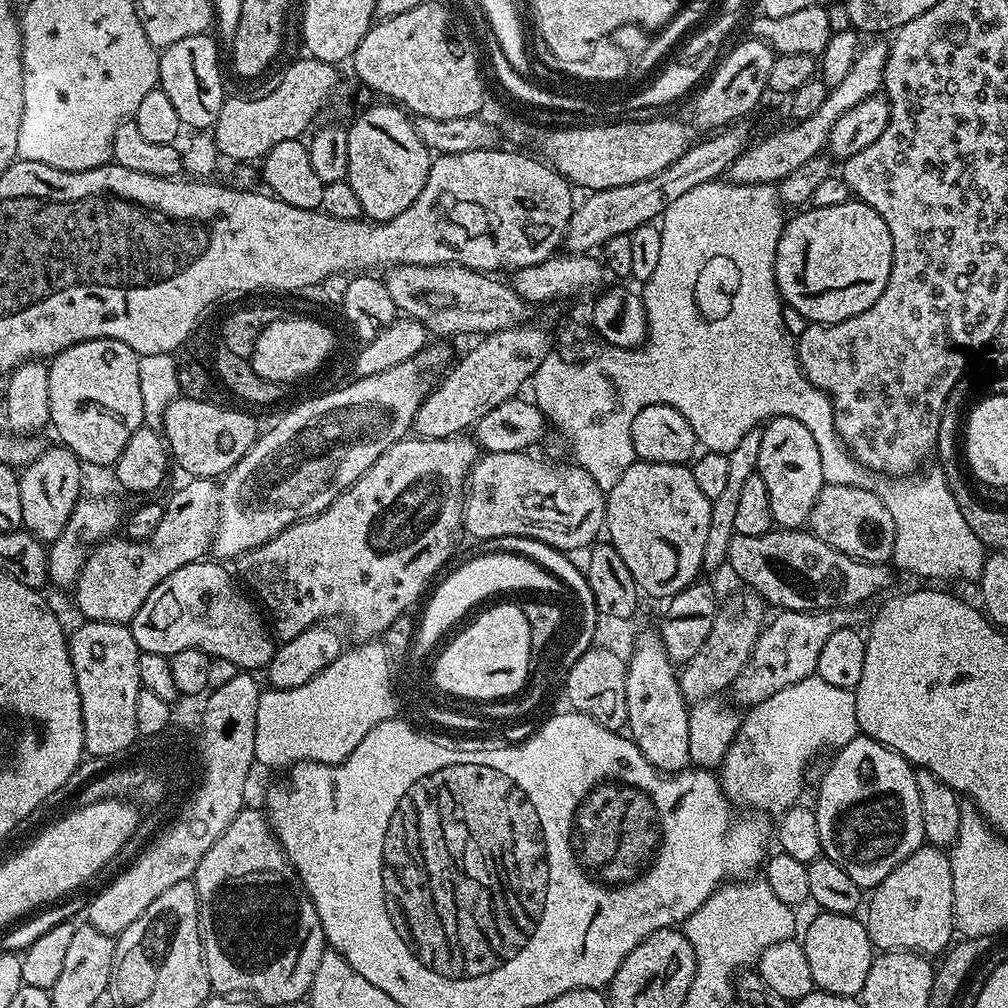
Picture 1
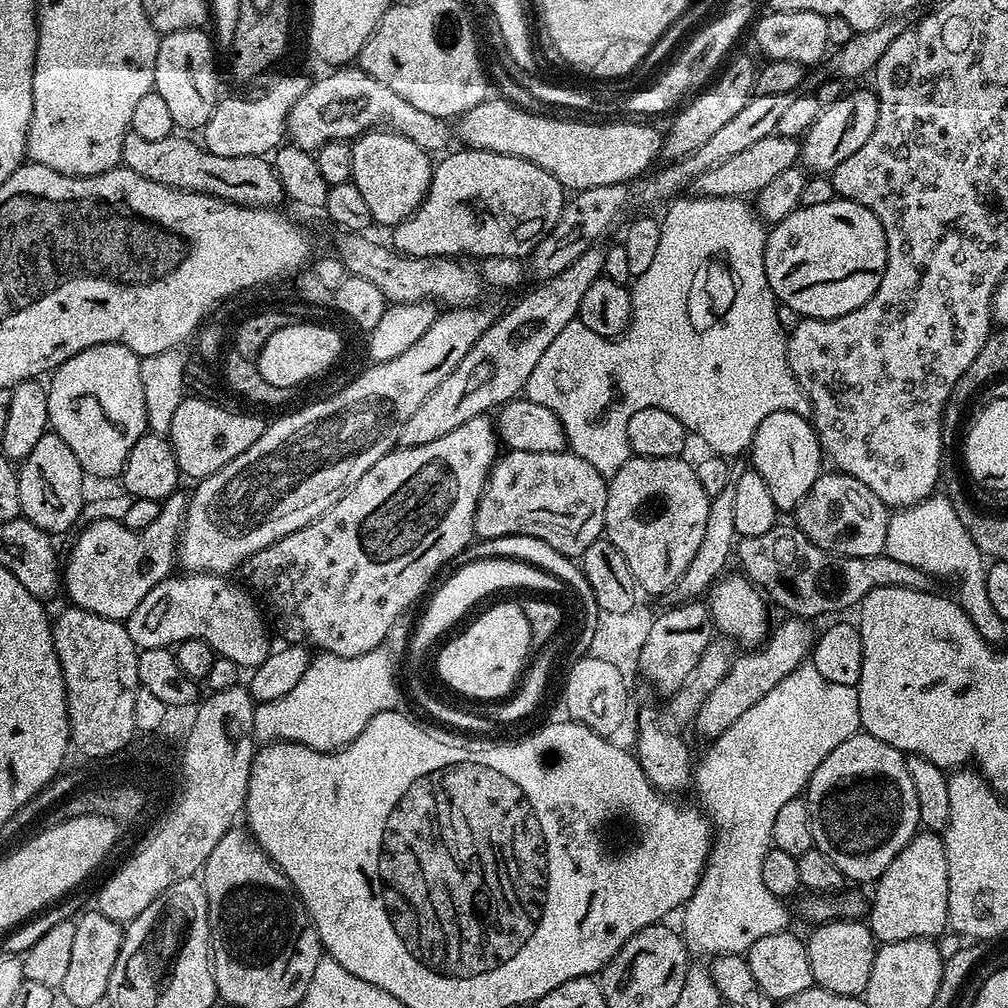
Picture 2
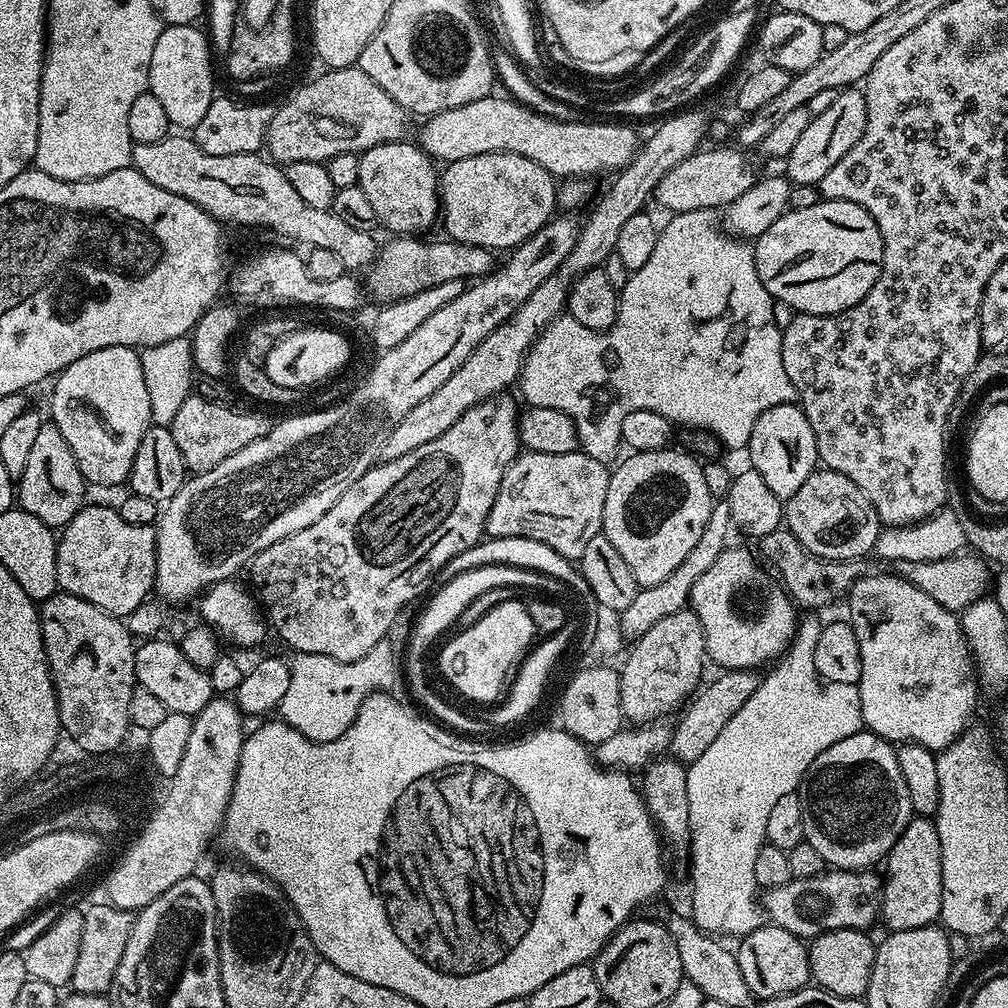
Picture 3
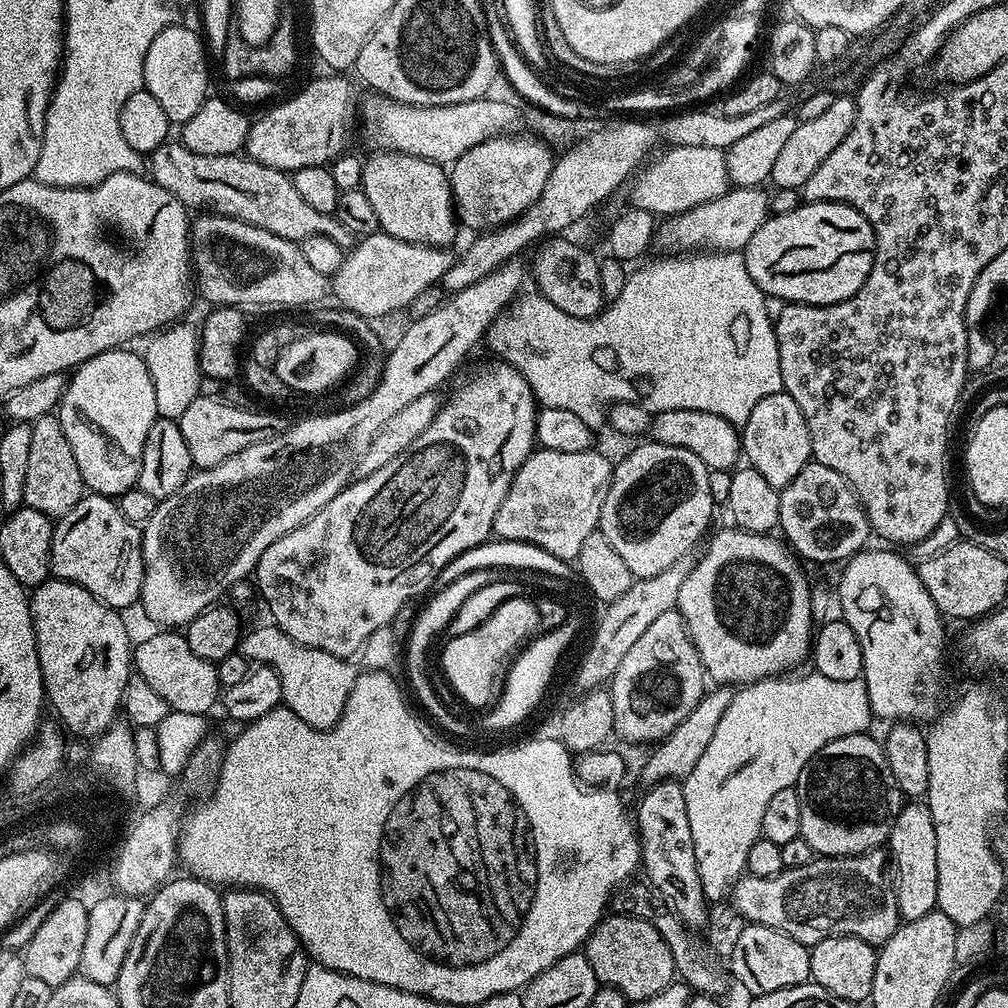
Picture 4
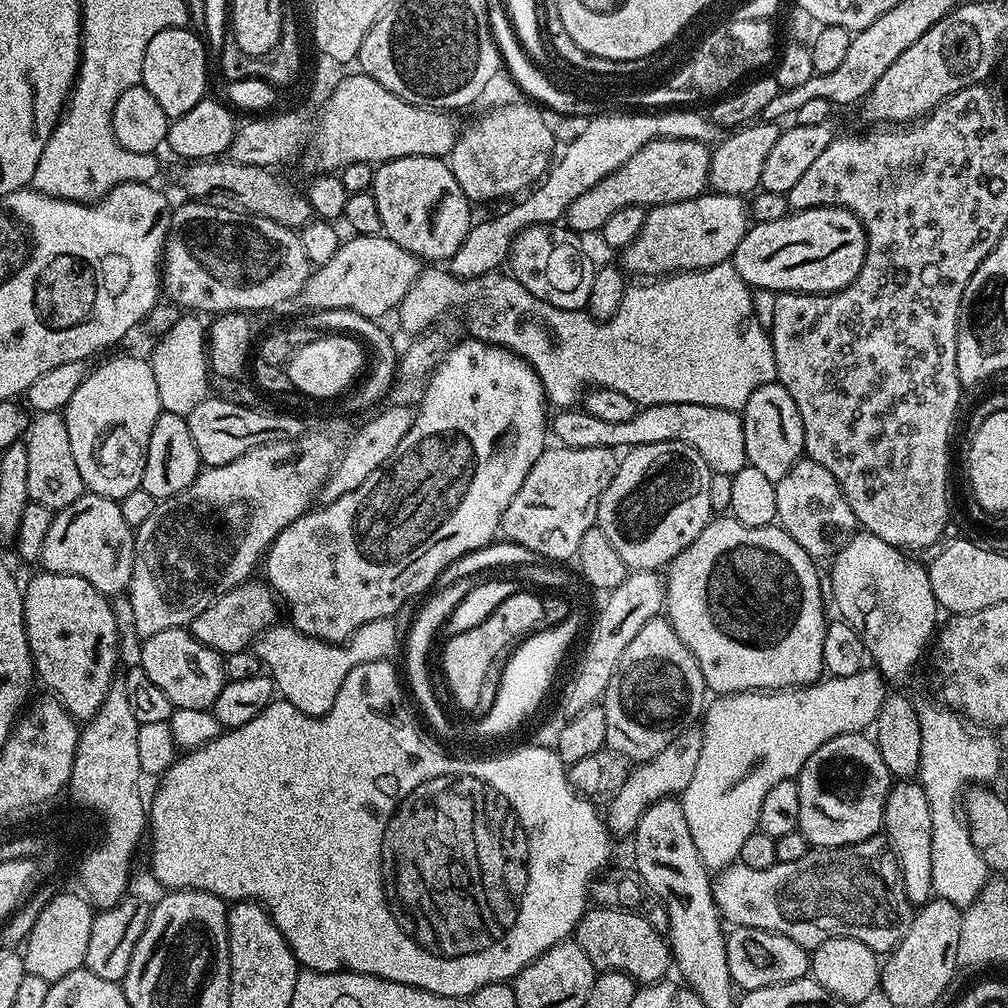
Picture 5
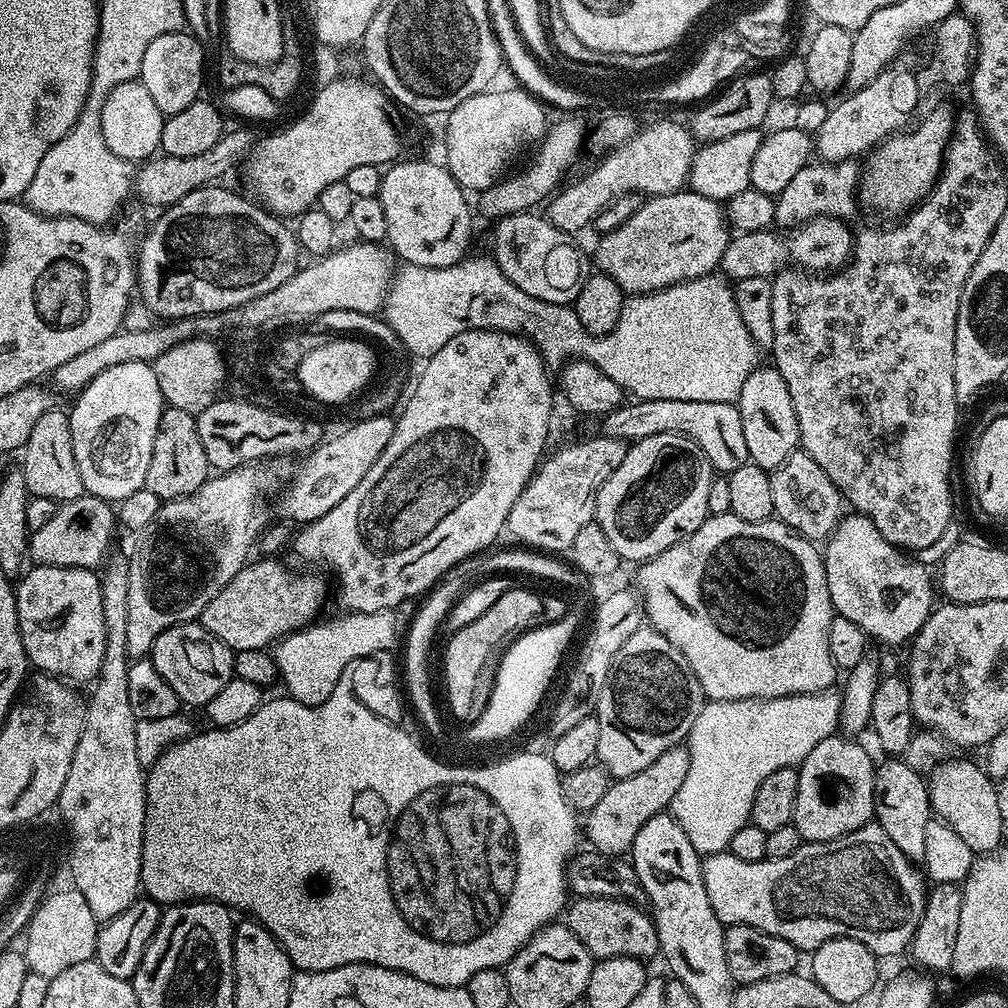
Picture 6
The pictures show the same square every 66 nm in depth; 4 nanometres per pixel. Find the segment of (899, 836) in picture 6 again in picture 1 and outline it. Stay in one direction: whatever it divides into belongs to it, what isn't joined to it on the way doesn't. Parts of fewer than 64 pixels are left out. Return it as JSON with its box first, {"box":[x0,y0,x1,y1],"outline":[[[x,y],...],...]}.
{"box":[866,846,954,954],"outline":[[[925,846],[914,850],[877,888],[871,889],[866,900],[866,923],[868,937],[872,939],[873,949],[885,952],[918,952],[921,954],[940,954],[954,940],[954,874],[950,870],[950,855],[943,848]]]}

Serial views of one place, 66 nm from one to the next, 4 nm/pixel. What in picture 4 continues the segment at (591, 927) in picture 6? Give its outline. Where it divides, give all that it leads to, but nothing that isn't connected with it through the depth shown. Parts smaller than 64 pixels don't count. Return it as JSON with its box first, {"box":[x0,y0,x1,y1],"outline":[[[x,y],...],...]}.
{"box":[582,914,677,1002],"outline":[[[608,914],[588,935],[582,949],[597,981],[605,988],[617,988],[630,1002],[654,998],[677,979],[673,955],[661,934],[648,921],[632,915]]]}

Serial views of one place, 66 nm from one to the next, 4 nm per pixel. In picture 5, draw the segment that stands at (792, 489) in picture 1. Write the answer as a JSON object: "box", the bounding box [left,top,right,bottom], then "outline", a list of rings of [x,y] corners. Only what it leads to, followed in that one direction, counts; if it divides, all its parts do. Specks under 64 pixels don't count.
{"box":[742,382,805,480],"outline":[[[779,382],[758,386],[742,410],[742,419],[748,464],[762,470],[766,478],[781,480],[796,465],[797,460],[805,455],[800,411],[798,406],[794,406],[794,398],[790,398],[790,394]]]}

